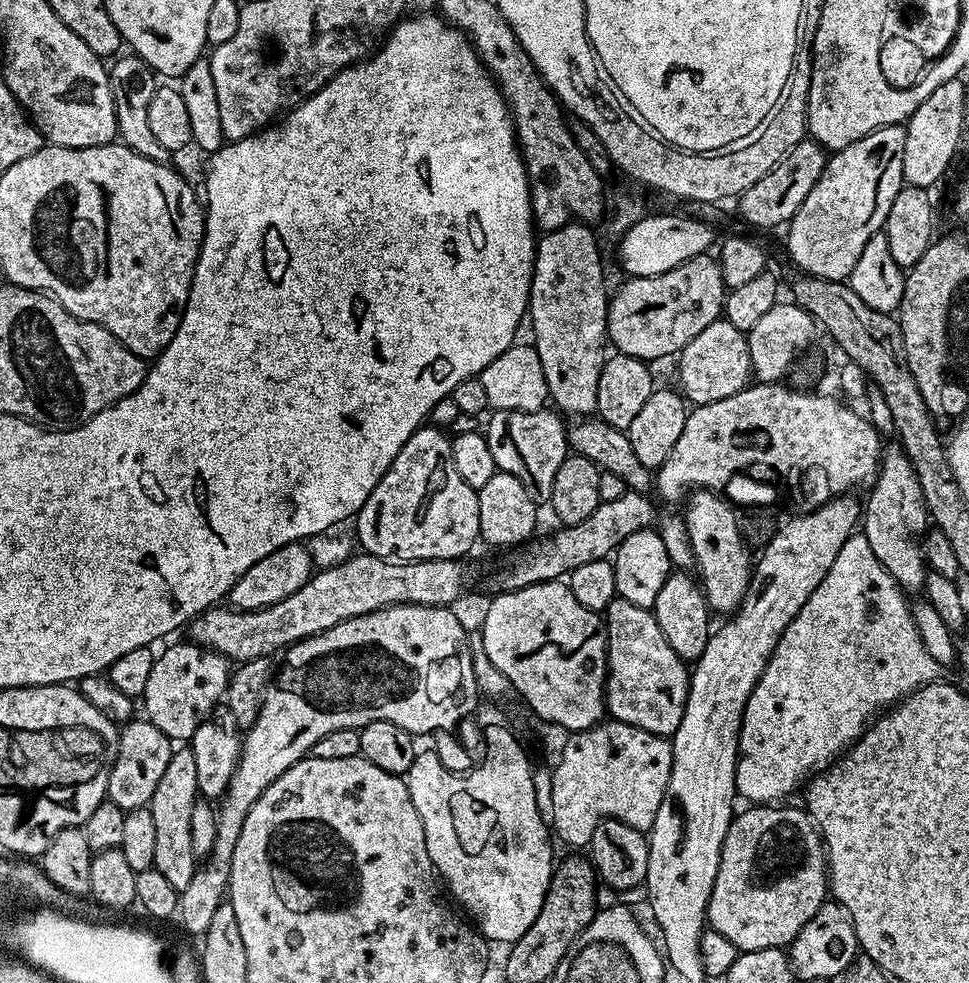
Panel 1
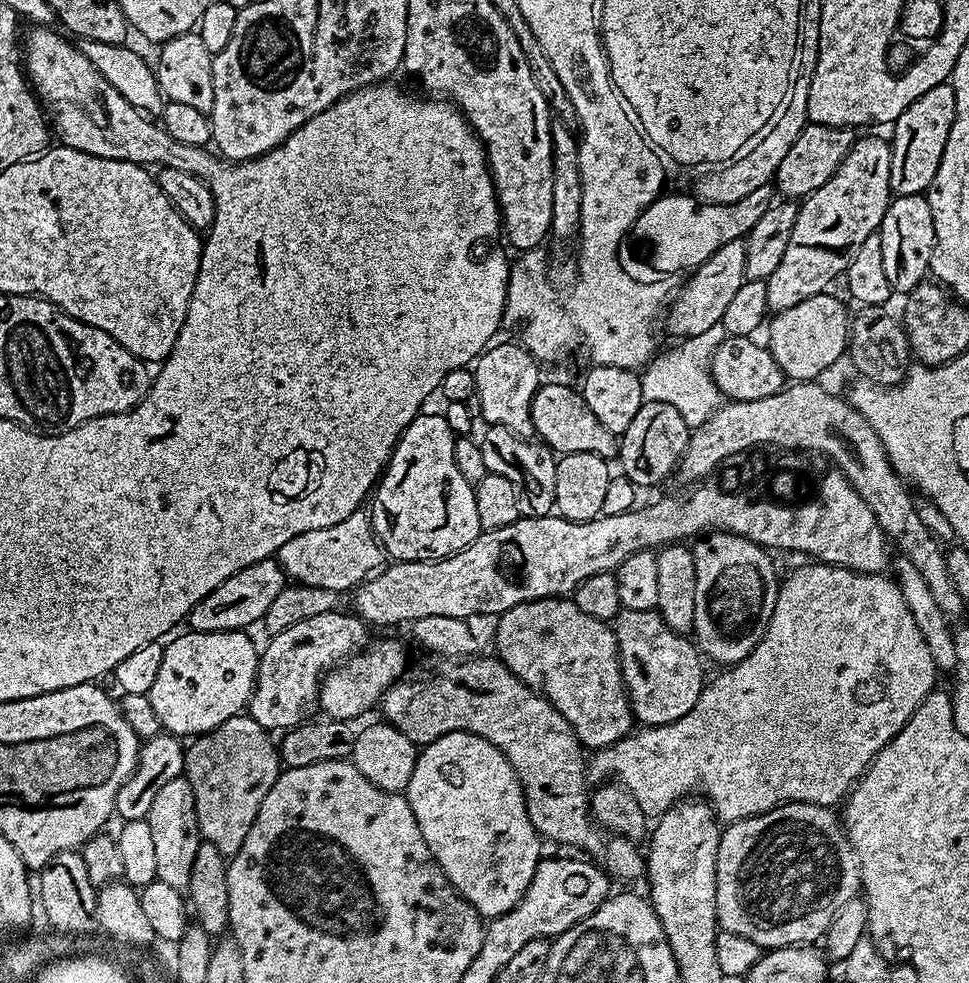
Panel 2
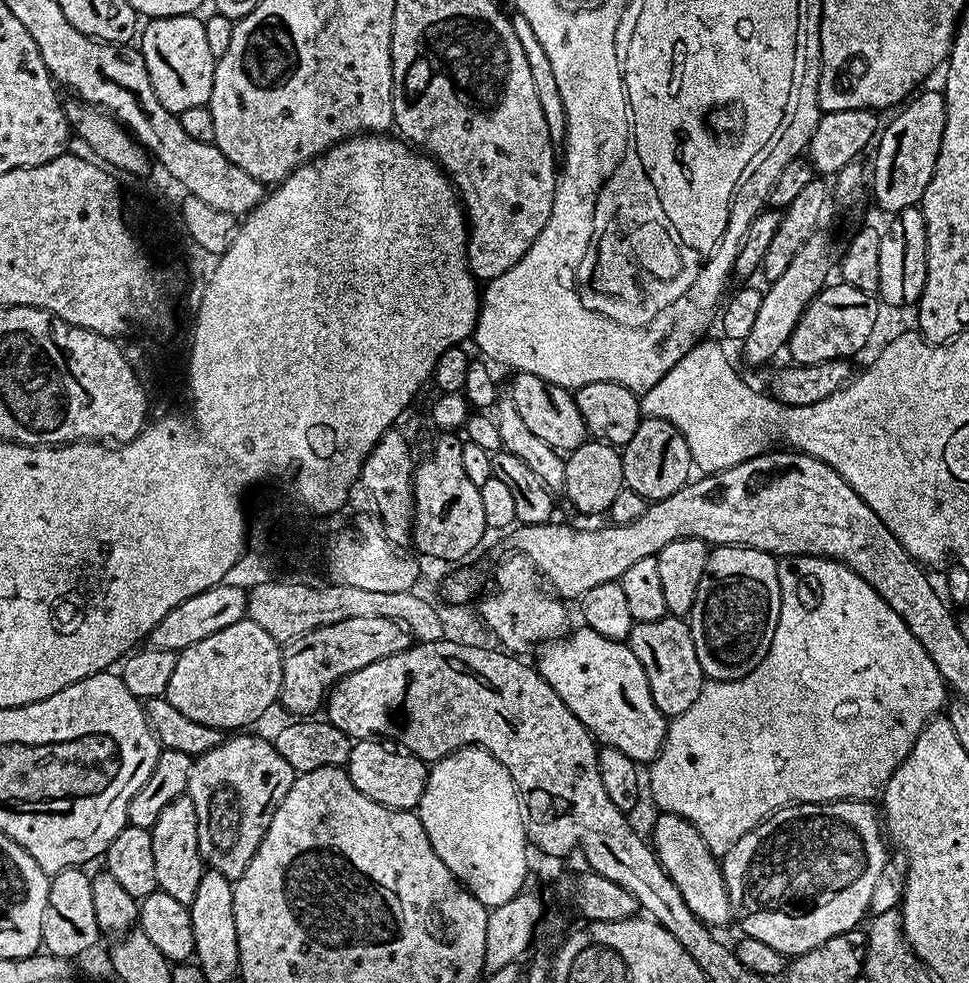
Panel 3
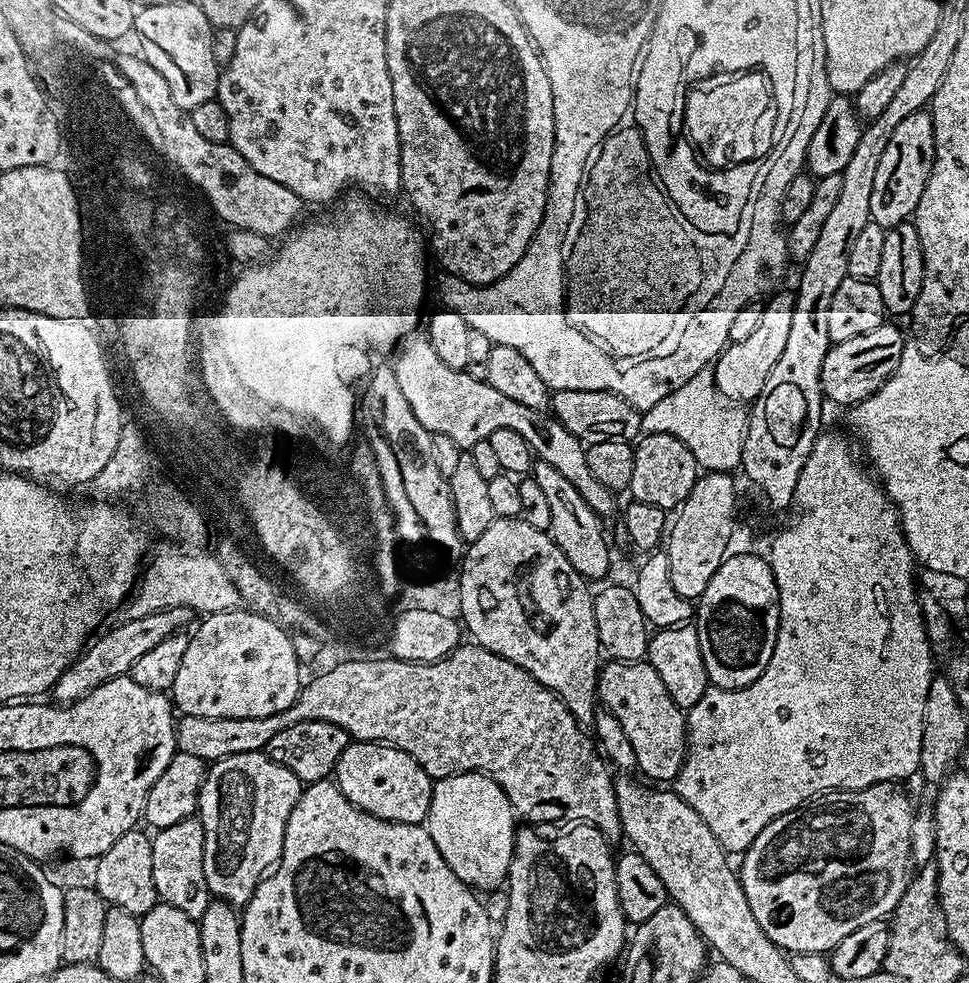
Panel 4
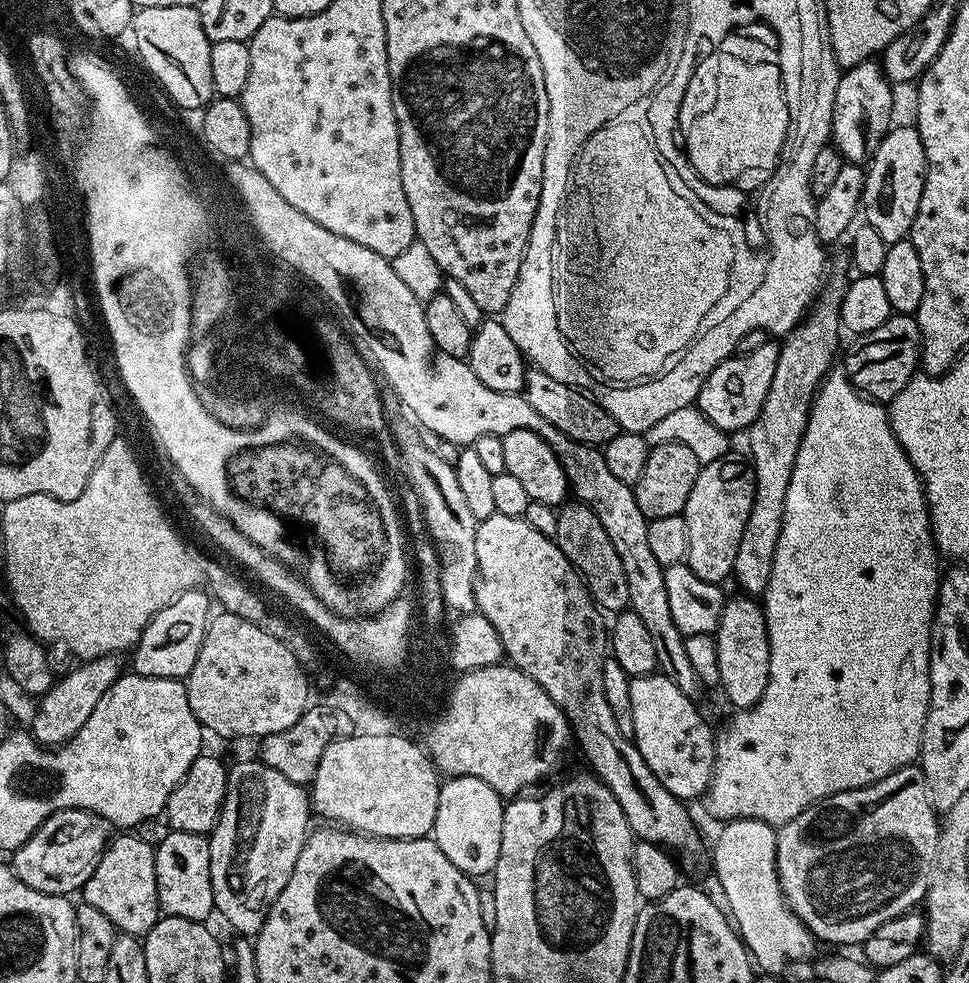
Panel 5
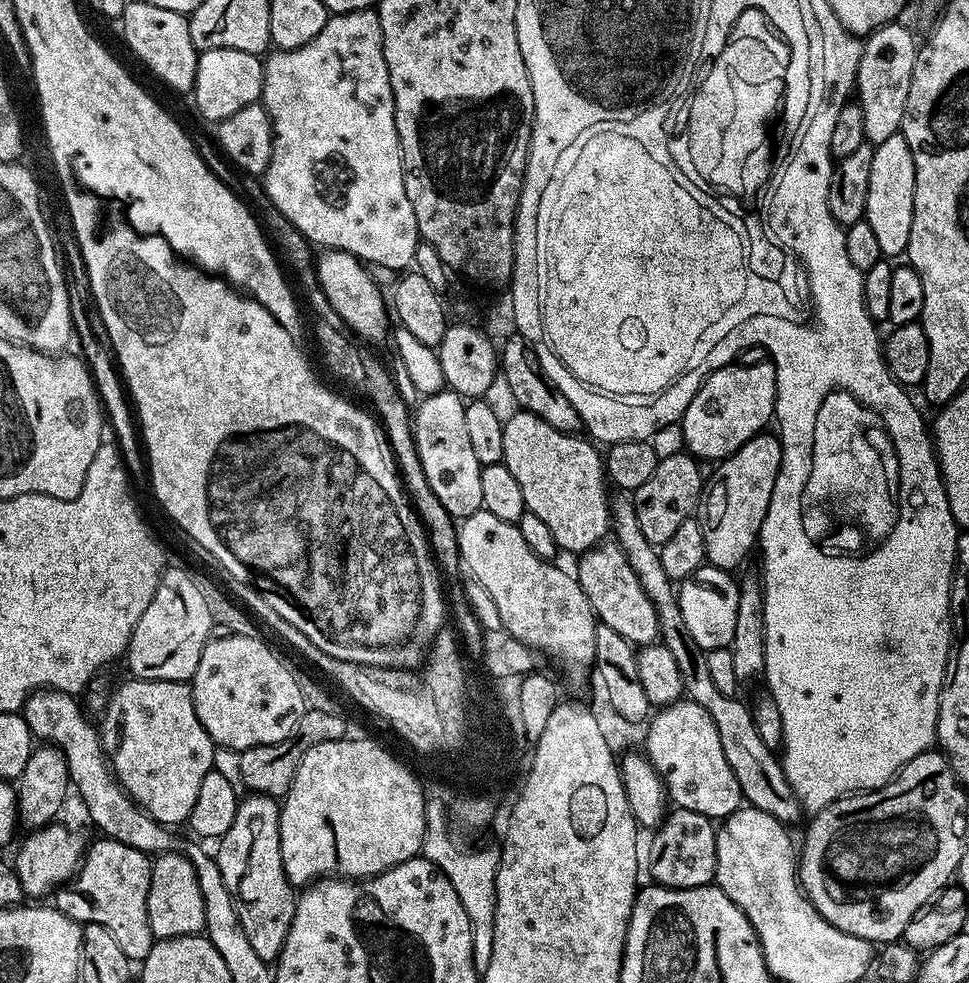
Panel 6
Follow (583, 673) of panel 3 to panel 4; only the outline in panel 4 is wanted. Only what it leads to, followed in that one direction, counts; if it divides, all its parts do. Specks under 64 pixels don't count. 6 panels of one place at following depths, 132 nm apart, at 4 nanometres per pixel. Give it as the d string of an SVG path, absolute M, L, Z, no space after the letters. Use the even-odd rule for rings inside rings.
M608 662L601 667L596 690L599 703L610 714L614 714L618 722L622 722L622 730L626 730L626 738L630 738L630 746L634 746L636 768L644 771L649 776L649 781L675 781L677 774L680 773L680 767L684 764L684 754L688 747L688 721L685 709L679 708L674 698L670 698L666 686L662 686L658 670L654 670L647 662Z

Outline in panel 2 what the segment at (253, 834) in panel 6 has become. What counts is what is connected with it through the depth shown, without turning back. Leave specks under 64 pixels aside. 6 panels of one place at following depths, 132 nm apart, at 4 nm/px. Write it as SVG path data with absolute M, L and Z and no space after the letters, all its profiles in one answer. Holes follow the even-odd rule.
M241 714L226 718L222 726L195 737L187 745L184 772L190 786L194 786L200 835L207 843L218 846L225 858L232 857L246 842L262 798L270 794L270 786L280 777L280 753L268 736L271 736L269 729L258 726L252 716Z

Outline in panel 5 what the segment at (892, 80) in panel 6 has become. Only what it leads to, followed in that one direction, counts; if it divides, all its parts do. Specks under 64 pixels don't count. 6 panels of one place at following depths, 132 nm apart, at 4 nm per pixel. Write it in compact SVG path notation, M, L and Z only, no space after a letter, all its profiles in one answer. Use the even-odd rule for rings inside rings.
M869 58L847 69L840 77L840 85L834 91L836 103L831 109L832 116L830 112L830 124L832 120L832 132L836 135L835 143L838 145L838 151L845 161L867 161L893 127L894 85L888 79L888 74L883 67L875 59Z

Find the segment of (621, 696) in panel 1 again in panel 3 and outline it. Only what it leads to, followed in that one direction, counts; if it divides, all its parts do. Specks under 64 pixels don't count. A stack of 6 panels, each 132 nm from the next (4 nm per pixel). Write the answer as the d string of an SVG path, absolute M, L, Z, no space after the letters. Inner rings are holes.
M669 614L654 622L633 623L632 633L626 643L634 650L634 658L642 662L642 670L646 670L650 694L654 694L654 706L658 706L658 710L662 710L666 718L690 710L694 698L698 698L706 682L706 677L698 662L698 650L694 650L689 621Z

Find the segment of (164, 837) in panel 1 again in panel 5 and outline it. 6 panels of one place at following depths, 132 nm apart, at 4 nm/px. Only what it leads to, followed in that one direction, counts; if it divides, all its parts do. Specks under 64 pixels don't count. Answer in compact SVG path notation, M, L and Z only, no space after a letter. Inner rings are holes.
M169 832L166 838L155 847L156 850L156 889L160 911L166 916L190 918L191 920L207 921L208 915L213 915L216 903L214 890L210 882L210 846L208 836L199 836L189 832Z

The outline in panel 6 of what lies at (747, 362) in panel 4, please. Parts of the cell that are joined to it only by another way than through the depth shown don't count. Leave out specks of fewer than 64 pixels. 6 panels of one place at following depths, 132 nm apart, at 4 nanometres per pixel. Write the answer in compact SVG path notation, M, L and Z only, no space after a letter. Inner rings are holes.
M739 362L729 363L716 371L709 371L704 377L704 383L694 394L690 406L686 406L682 417L683 447L697 461L712 460L719 462L730 454L737 452L750 438L769 427L776 410L776 365L765 362L760 365L742 365Z

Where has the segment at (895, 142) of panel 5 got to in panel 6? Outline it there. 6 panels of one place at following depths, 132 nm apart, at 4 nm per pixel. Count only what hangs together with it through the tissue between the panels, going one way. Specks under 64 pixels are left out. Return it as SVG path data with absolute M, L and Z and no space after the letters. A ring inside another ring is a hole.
M904 135L891 136L886 138L886 142L875 145L870 162L870 186L866 194L864 219L878 237L878 246L885 257L903 257L908 251L910 226L914 222L915 181L914 158Z

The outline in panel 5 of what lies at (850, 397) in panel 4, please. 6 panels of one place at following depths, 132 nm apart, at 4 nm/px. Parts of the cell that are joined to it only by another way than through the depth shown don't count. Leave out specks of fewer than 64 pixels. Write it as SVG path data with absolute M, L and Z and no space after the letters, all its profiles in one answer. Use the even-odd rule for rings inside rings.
M893 314L882 326L867 333L863 340L864 345L853 350L847 371L865 393L871 394L877 401L891 402L917 375L922 360L922 341L916 317L912 314Z

